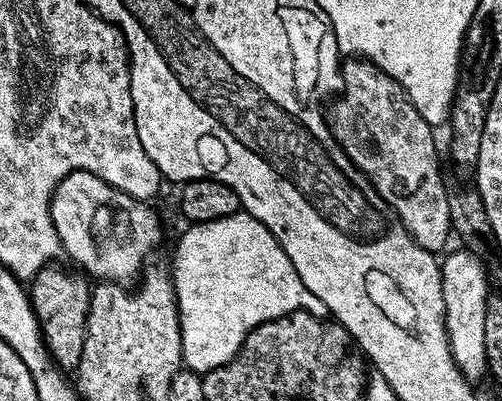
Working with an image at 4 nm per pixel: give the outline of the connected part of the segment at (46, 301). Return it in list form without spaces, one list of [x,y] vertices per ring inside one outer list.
[[[46,263],[28,282],[27,292],[50,355],[62,371],[73,371],[83,355],[83,343],[87,339],[87,315],[93,290],[88,276],[72,268],[60,269],[59,266],[57,263]]]

